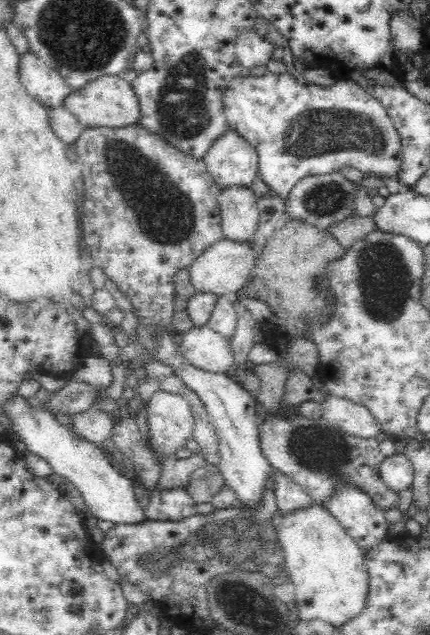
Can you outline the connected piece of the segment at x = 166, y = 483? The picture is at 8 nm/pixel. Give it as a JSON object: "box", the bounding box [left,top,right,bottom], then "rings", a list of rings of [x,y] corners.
{"box":[151,452,205,492],"rings":[[[201,452],[194,454],[192,458],[186,460],[179,460],[178,458],[168,458],[165,460],[162,469],[162,474],[156,482],[156,486],[152,488],[151,492],[159,492],[170,488],[185,488],[189,482],[189,476],[196,469],[205,467],[203,456]]]}

